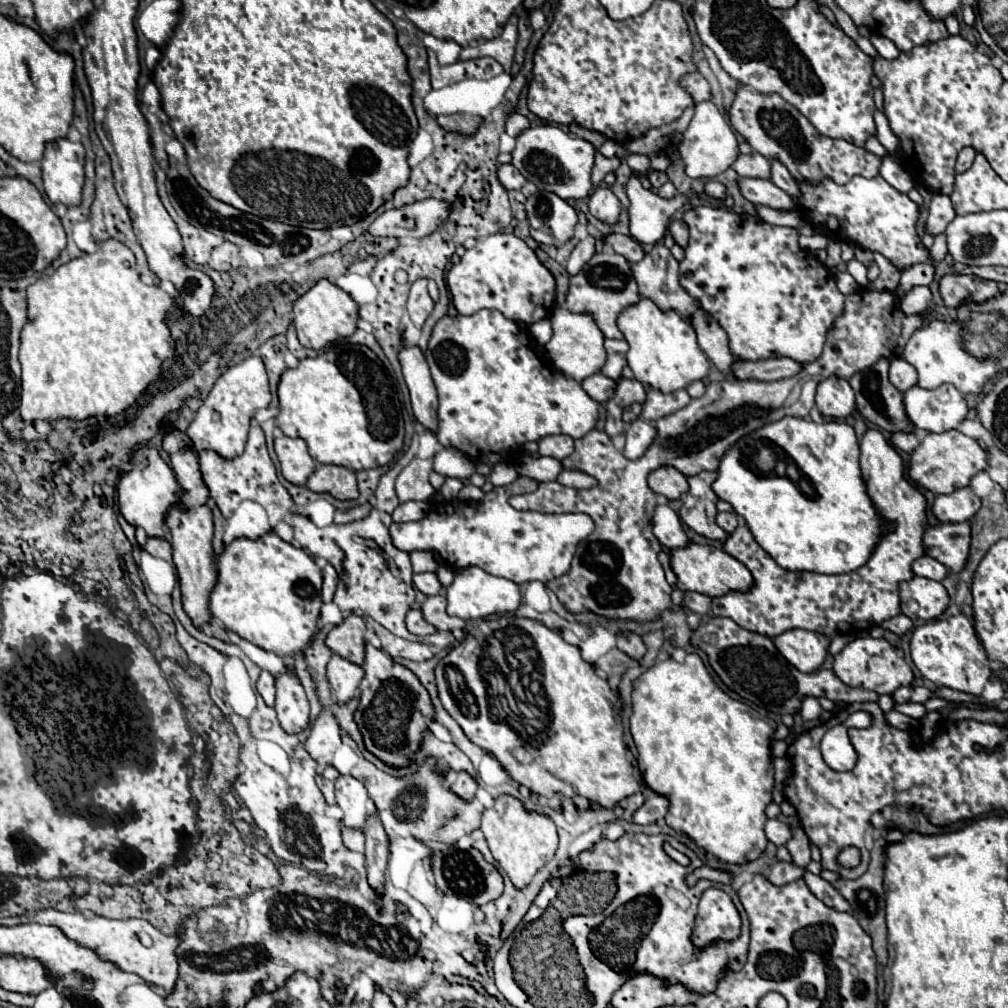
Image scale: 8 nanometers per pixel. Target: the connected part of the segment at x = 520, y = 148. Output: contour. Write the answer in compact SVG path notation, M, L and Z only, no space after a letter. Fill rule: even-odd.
M537 125L525 129L517 137L517 147L513 151L513 165L527 181L535 183L537 189L541 191L555 193L565 201L585 199L593 191L591 169L595 163L595 153L597 149L589 141L565 133L557 125Z

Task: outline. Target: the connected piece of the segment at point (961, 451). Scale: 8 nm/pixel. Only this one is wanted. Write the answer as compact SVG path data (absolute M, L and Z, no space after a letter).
M953 429L943 433L929 433L919 443L919 447L911 453L909 459L909 477L917 485L933 493L953 493L955 489L967 487L971 477L983 471L985 467L987 467L987 453L983 451L983 447L975 439Z

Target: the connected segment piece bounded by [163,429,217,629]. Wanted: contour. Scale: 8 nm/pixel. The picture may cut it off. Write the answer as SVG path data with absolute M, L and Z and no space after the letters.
M169 429L165 439L163 439L163 449L171 457L171 467L175 471L177 483L181 487L179 501L185 505L173 507L167 515L167 527L171 535L171 547L173 547L173 563L177 567L177 577L179 577L179 587L181 587L181 599L183 599L183 609L193 621L197 629L203 629L211 621L209 613L209 595L217 583L217 571L215 571L215 553L211 547L213 539L213 519L211 519L211 509L207 507L209 491L205 489L205 483L201 481L201 471L197 465L197 455L189 449L191 441L185 437L183 431L179 429Z

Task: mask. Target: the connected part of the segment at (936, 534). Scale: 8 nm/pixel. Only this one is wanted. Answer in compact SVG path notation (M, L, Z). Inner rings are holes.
M941 523L939 527L929 527L923 537L925 553L941 561L947 569L959 573L963 571L969 545L971 545L971 525L965 523Z

